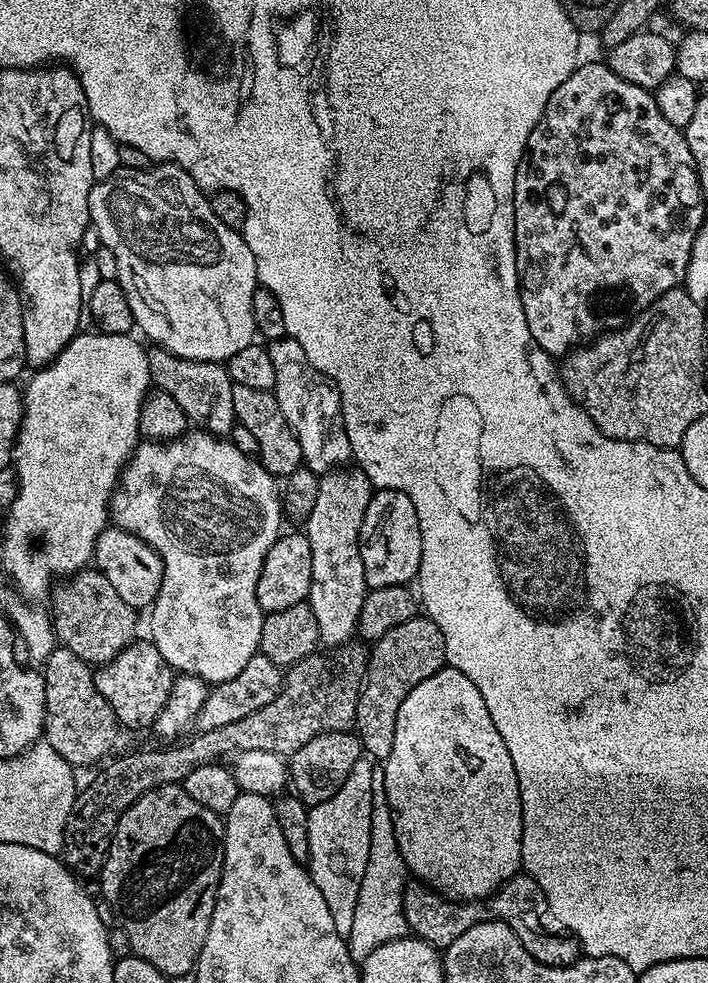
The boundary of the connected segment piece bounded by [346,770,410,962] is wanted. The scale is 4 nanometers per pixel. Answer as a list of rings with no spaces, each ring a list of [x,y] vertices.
[[[383,771],[373,774],[373,794],[371,795],[370,848],[362,877],[358,902],[355,907],[354,923],[346,943],[353,960],[363,962],[378,946],[391,940],[399,940],[409,935],[406,914],[404,913],[404,889],[409,883],[410,873],[398,850],[398,838],[394,834],[394,822],[390,802],[386,798]]]

